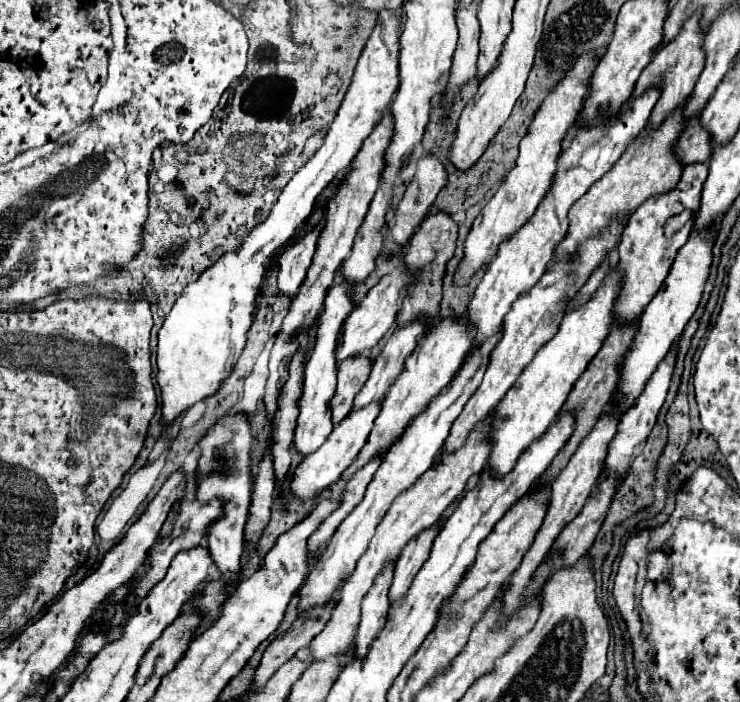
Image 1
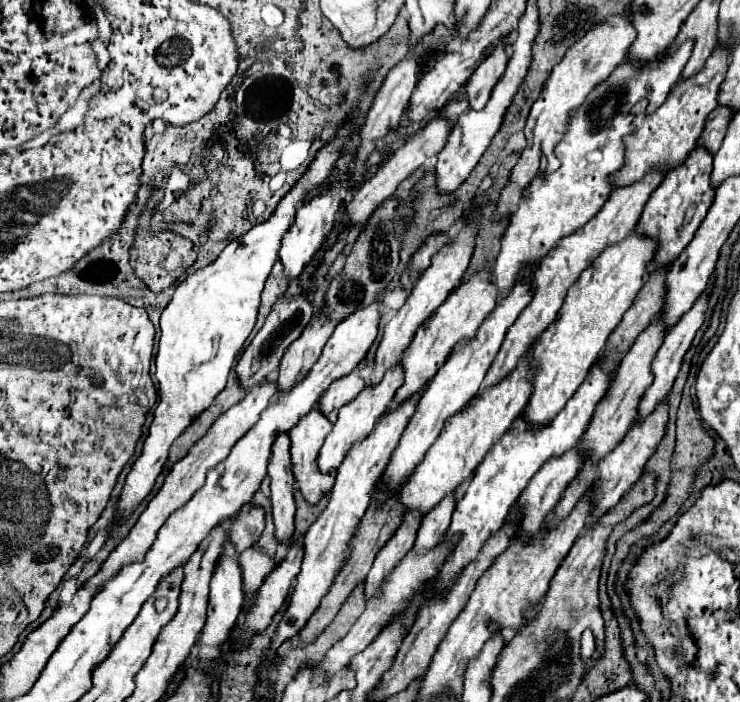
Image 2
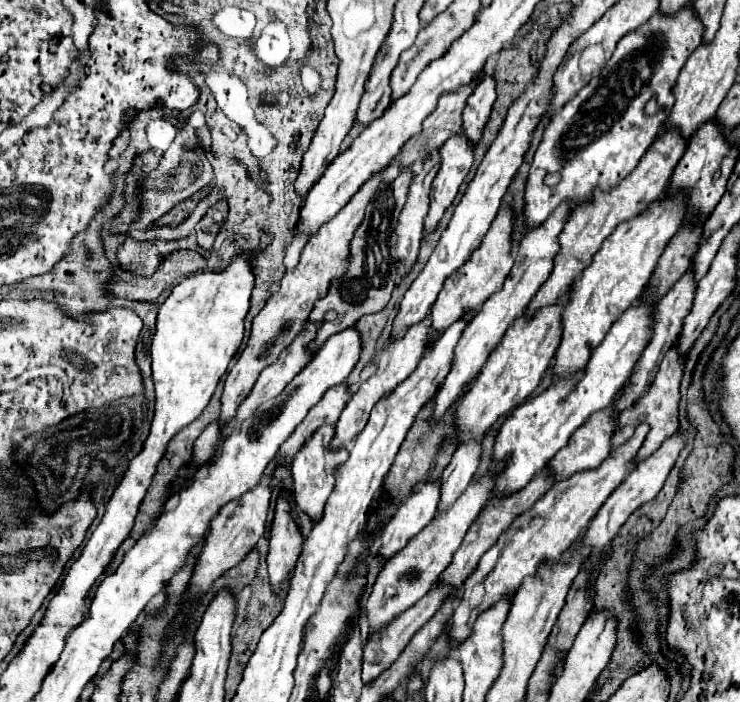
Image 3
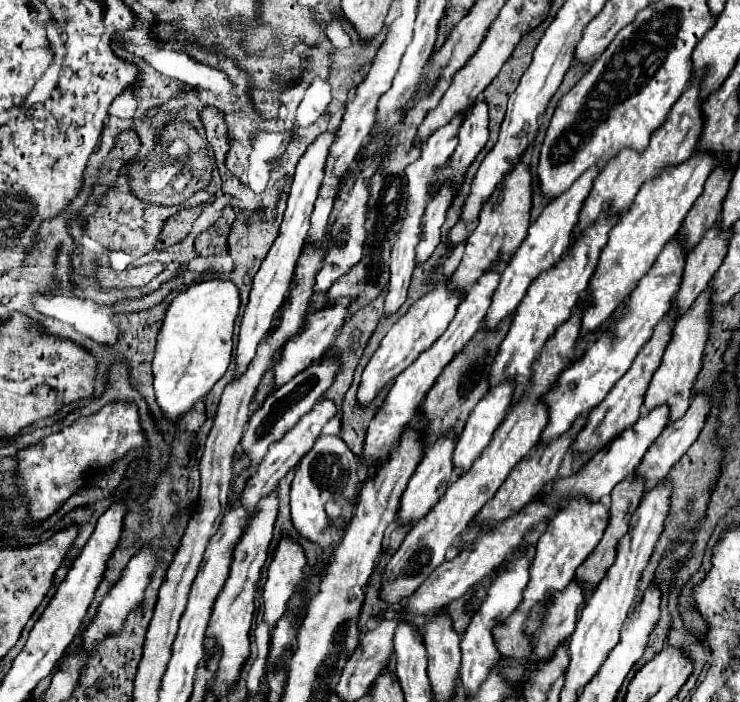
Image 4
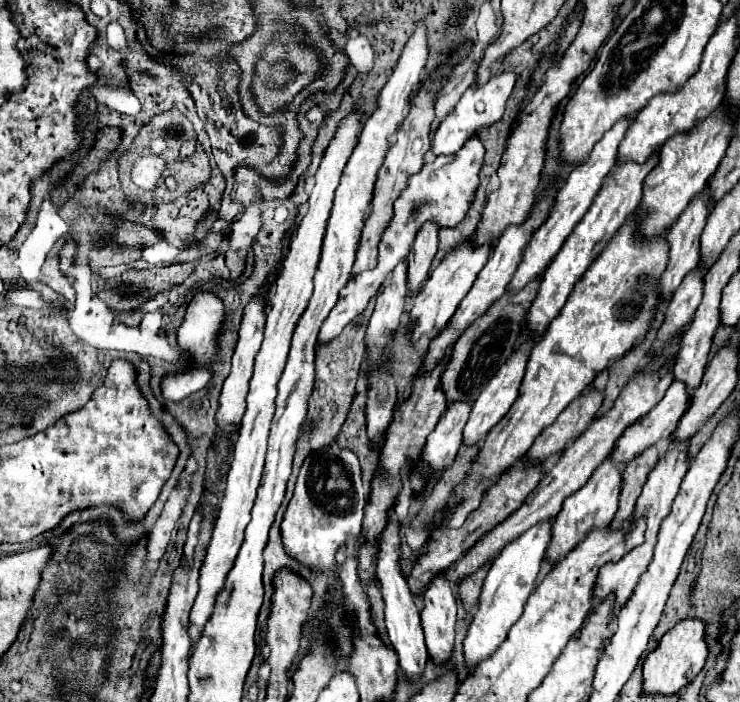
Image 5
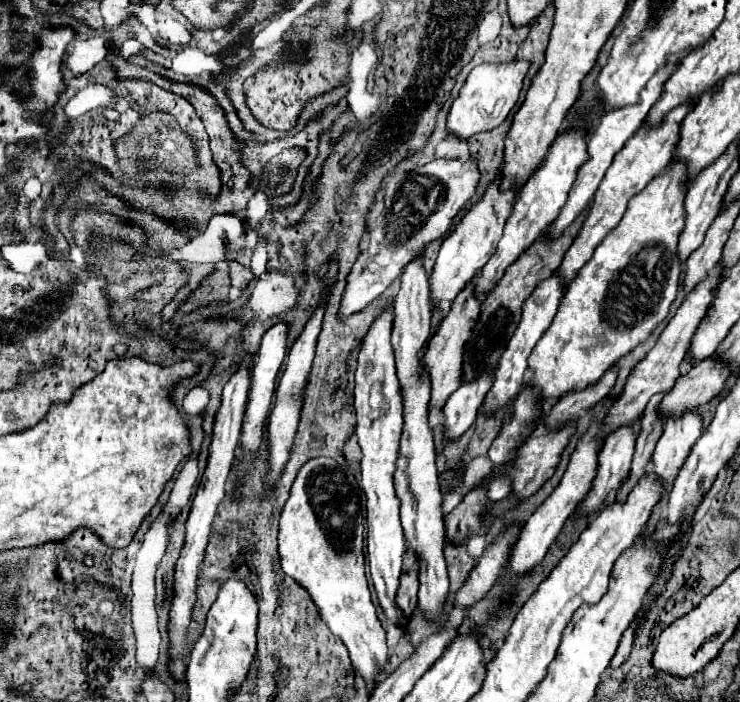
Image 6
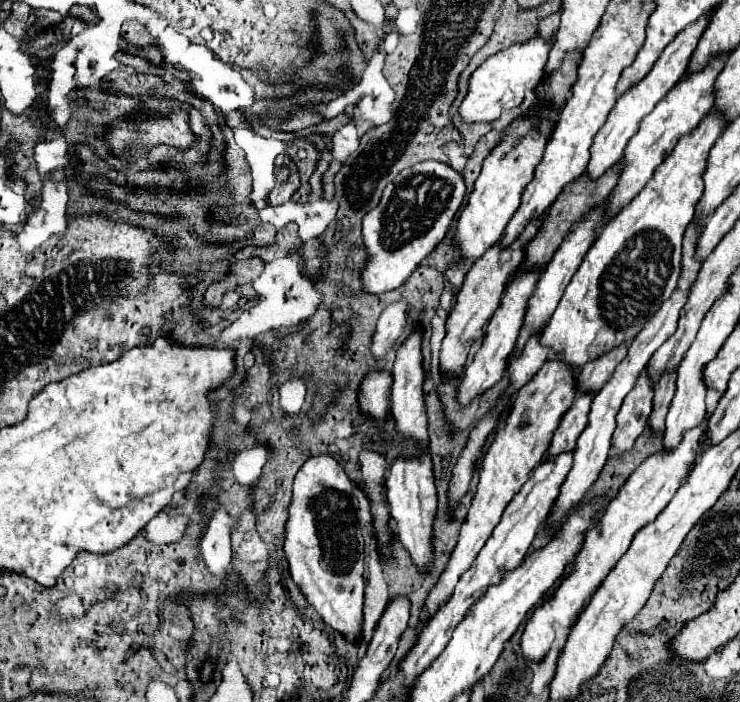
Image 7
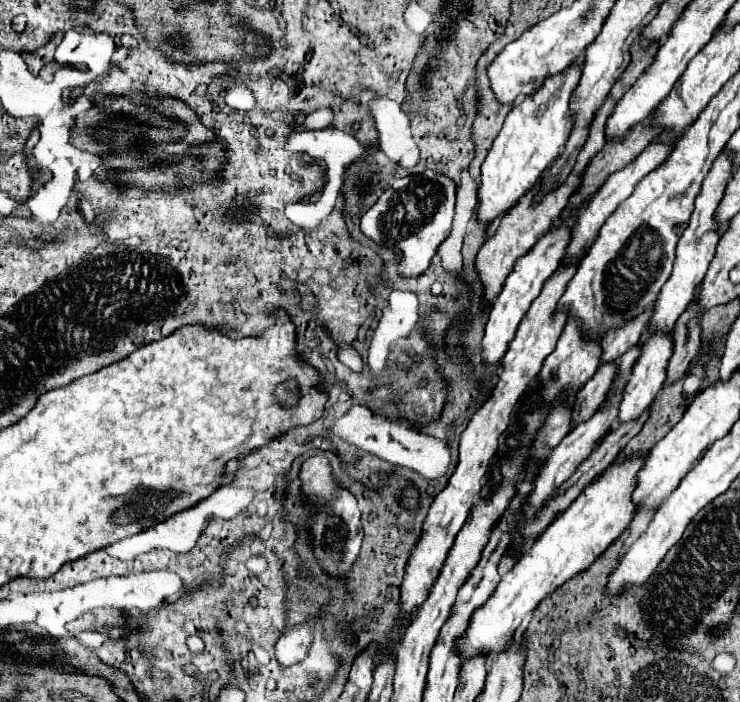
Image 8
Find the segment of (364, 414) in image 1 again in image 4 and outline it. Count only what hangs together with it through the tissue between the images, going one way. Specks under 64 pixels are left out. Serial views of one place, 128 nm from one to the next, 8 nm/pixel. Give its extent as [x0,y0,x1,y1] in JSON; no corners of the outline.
[358,284,460,408]

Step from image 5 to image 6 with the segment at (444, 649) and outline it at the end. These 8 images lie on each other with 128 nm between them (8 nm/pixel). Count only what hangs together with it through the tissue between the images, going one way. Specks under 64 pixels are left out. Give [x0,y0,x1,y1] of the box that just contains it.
[392,254,450,620]

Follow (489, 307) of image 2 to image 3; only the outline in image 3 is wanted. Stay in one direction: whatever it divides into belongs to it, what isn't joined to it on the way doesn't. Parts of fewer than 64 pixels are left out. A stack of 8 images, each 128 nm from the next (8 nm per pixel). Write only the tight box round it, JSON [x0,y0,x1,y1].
[428,202,514,348]

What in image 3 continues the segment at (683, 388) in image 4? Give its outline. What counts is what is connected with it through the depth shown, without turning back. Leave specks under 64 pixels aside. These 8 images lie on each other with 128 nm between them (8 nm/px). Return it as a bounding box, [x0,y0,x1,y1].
[612,348,684,468]

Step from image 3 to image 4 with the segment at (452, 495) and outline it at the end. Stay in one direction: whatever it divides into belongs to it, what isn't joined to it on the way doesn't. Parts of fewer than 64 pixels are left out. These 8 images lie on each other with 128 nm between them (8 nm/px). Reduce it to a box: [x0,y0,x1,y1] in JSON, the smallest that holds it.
[452,382,514,476]

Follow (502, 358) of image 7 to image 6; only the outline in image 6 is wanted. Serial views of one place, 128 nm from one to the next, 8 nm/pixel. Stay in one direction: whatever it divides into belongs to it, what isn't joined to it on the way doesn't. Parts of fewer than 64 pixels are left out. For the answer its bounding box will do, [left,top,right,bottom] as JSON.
[444,376,492,440]

